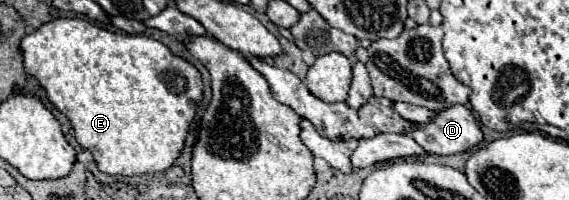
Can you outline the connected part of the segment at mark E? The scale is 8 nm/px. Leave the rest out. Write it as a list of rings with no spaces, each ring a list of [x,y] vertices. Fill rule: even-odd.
[[[54,19],[54,21],[48,21],[44,23],[42,27],[38,27],[34,33],[26,35],[20,43],[20,51],[22,51],[22,63],[24,63],[24,71],[28,75],[32,75],[38,85],[44,89],[48,101],[60,111],[64,113],[70,123],[72,123],[72,129],[74,129],[74,137],[76,141],[88,149],[92,155],[94,155],[94,161],[98,165],[98,169],[102,173],[110,173],[110,175],[142,175],[142,173],[158,173],[158,171],[166,171],[174,165],[176,157],[180,155],[182,147],[184,147],[184,139],[186,139],[186,133],[188,133],[188,125],[190,121],[194,119],[194,113],[196,113],[196,105],[202,101],[202,77],[198,73],[198,69],[184,61],[182,57],[176,57],[170,53],[170,49],[150,37],[144,37],[144,35],[126,35],[126,33],[114,33],[114,31],[108,31],[104,27],[98,27],[86,19]]]

